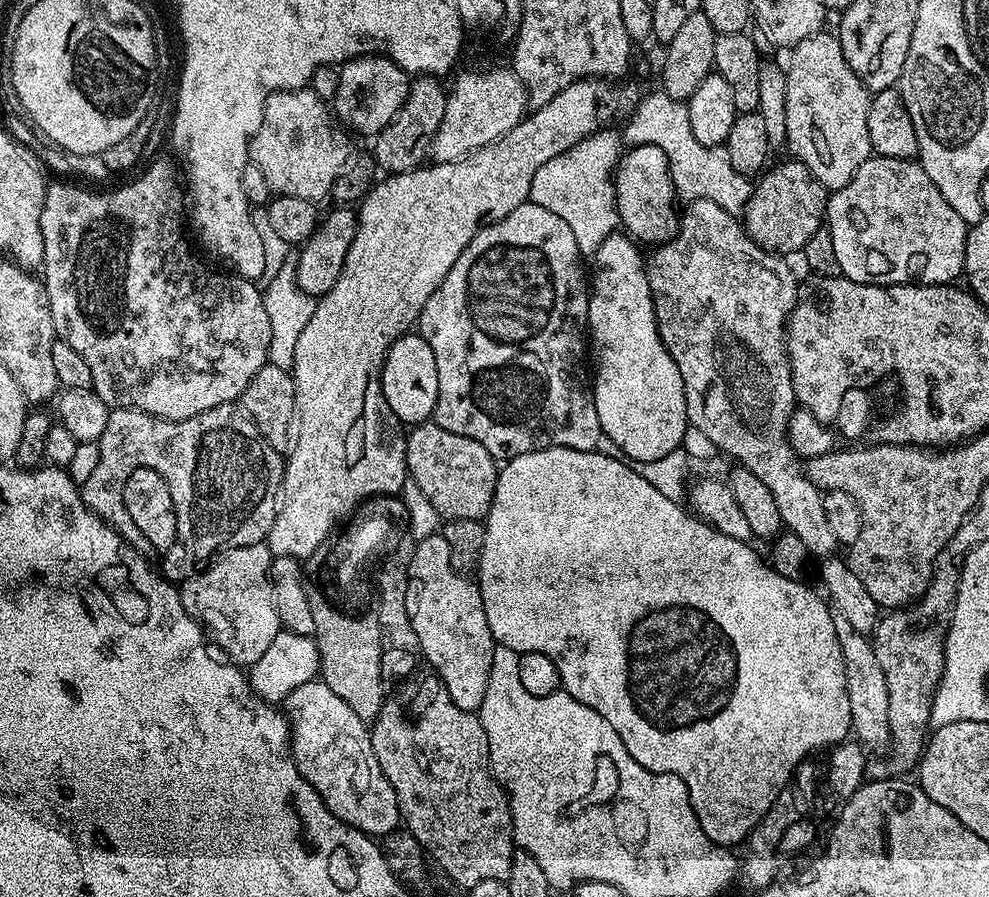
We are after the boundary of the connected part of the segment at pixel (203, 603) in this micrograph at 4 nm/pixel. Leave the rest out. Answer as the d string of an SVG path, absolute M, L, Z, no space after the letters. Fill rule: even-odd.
M267 543L249 548L225 548L216 553L211 563L201 567L197 576L179 585L186 614L200 623L205 633L210 634L215 647L220 647L219 651L237 666L251 666L258 662L282 630L274 606L272 579L268 576L272 558Z

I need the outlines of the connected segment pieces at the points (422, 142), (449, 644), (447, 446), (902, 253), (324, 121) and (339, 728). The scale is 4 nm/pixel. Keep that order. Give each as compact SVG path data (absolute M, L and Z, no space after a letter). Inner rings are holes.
M420 74L408 85L406 102L398 110L398 114L380 132L376 133L375 167L388 174L409 172L421 167L429 159L429 148L442 122L442 114L446 114L448 92L437 77Z
M420 564L416 568L416 573L411 576L414 581L414 603L411 605L412 625L414 634L418 634L418 646L420 656L425 660L427 667L431 668L440 676L440 680L450 690L450 698L454 698L454 706L462 706L462 710L479 713L482 706L482 698L486 698L486 682L490 682L490 658L494 658L494 650L497 643L490 634L490 622L486 622L486 610L482 606L482 594L480 585L475 579L464 575L456 578L448 568L446 568L446 592L442 592L442 580L432 580L432 576L424 578L422 566L428 572L434 572L436 566L444 568L444 564Z
M435 422L415 425L406 436L406 466L413 482L430 498L434 510L445 521L454 519L474 519L483 521L487 517L494 490L498 461L495 456L462 434L442 430Z
M869 156L842 190L829 195L826 227L834 238L840 275L848 280L950 284L961 279L970 226L938 194L938 186L916 160Z
M310 87L271 92L264 103L262 126L250 141L250 160L262 170L266 186L275 195L320 202L331 193L335 180L353 159L347 135L343 127L334 123L326 101Z
M319 678L302 682L283 700L282 708L290 725L292 757L298 772L318 790L328 809L342 822L373 838L397 831L402 824L398 798L394 786L382 774L378 758L374 758L372 733L366 721Z

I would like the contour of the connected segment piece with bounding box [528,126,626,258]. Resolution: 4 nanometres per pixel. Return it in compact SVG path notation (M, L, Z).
M605 126L600 131L590 134L582 142L570 146L558 158L550 158L542 166L538 166L538 174L534 174L534 182L530 182L529 201L538 206L546 206L546 210L558 214L570 230L574 230L574 242L578 242L581 253L585 257L595 257L598 246L607 236L613 235L620 224L620 215L616 209L616 165L626 151L626 145L621 139L621 133L615 127Z

